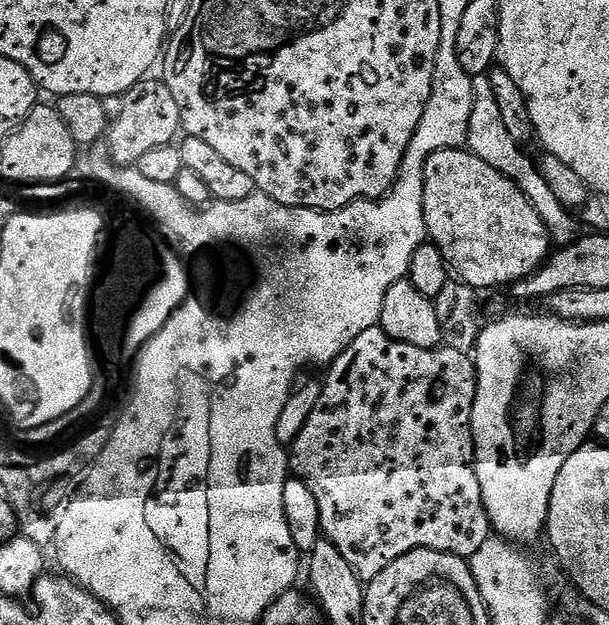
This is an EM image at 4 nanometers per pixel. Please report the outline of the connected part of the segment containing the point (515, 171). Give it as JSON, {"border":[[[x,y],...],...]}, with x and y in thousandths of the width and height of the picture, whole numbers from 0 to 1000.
{"border":[[[801,123],[778,125],[777,138],[778,166],[775,168],[767,226],[770,245],[787,250],[787,256],[793,256],[793,262],[806,262],[806,269],[813,269],[813,275],[826,275],[826,282],[839,286],[856,302],[859,314],[865,314],[865,320],[872,320],[878,339],[885,339],[892,358],[901,366],[901,379],[910,395],[936,394],[941,387],[949,386],[951,357],[946,347],[936,342],[931,333],[924,333],[924,326],[918,326],[915,315],[905,309],[905,299],[898,296],[898,288],[892,288],[892,282],[883,275],[877,254],[874,251],[869,254],[856,242],[860,240],[857,229],[844,224],[839,211],[833,211],[833,205],[826,198],[826,184],[819,181],[819,166],[813,162],[813,147],[806,147]]]}

